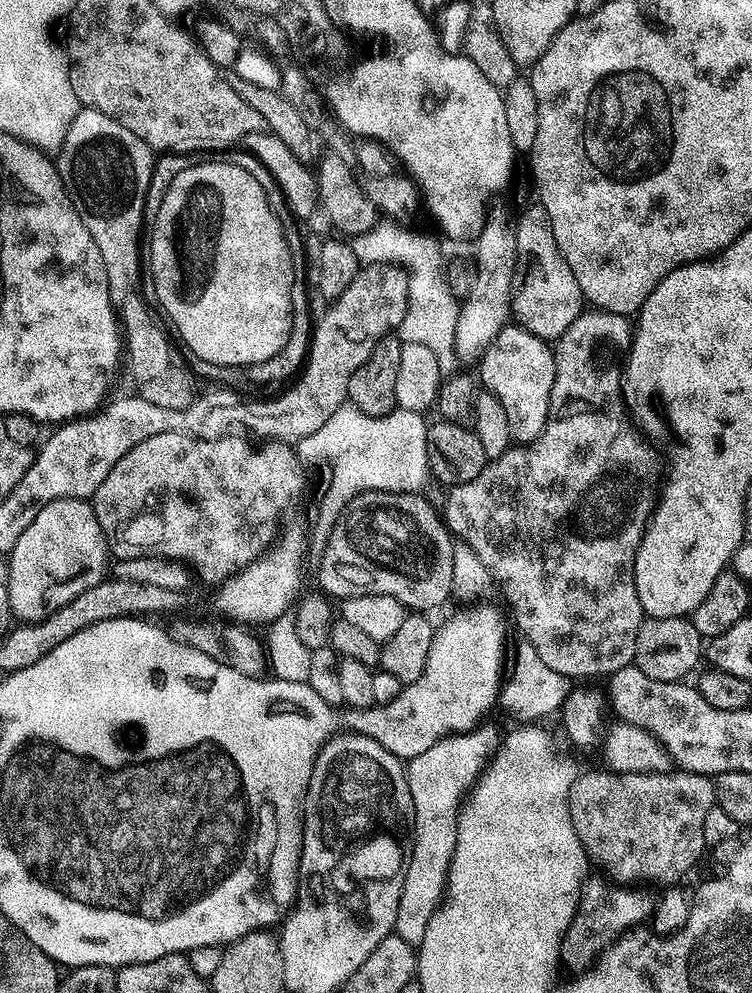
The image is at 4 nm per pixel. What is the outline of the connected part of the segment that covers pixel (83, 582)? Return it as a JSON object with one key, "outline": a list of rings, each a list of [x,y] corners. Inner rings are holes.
{"outline":[[[62,498],[50,502],[46,506],[42,506],[42,510],[38,510],[38,518],[34,518],[34,522],[30,522],[30,526],[26,526],[26,530],[22,530],[22,538],[18,538],[18,542],[14,542],[10,555],[7,557],[8,568],[8,598],[11,608],[11,615],[20,622],[44,622],[52,617],[55,612],[60,612],[72,600],[78,598],[83,591],[96,587],[106,579],[106,573],[110,568],[110,553],[108,551],[108,540],[104,536],[102,526],[98,526],[98,518],[94,514],[91,503],[88,500],[75,500],[74,498]]]}

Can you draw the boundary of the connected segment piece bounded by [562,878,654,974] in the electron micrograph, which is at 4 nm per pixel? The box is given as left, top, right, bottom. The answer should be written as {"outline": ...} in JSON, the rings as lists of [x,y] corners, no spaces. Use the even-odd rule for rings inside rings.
{"outline":[[[589,879],[580,893],[580,905],[564,936],[562,949],[563,967],[573,968],[579,974],[585,968],[591,968],[596,957],[629,928],[643,925],[651,917],[654,907],[653,897],[648,897],[644,890],[635,890],[630,886],[617,886],[605,879]]]}

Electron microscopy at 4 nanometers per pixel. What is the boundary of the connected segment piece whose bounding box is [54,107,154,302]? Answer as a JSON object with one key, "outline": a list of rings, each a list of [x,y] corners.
{"outline":[[[81,107],[80,113],[70,122],[70,130],[58,149],[54,163],[64,183],[66,194],[78,210],[86,230],[90,230],[90,238],[94,238],[94,246],[98,246],[98,254],[102,254],[102,262],[106,266],[106,282],[108,293],[113,302],[121,302],[137,291],[136,283],[140,280],[140,264],[142,268],[142,240],[140,244],[140,227],[144,224],[144,208],[148,187],[152,181],[154,163],[153,149],[148,143],[126,130],[114,118],[102,114],[93,108]]]}

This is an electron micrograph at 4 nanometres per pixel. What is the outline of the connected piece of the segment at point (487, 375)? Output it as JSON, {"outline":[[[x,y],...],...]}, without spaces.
{"outline":[[[505,326],[496,333],[489,348],[483,349],[480,380],[485,389],[502,402],[510,434],[517,445],[533,444],[542,434],[550,410],[550,390],[554,386],[556,354],[549,341],[530,334],[519,326]]]}

